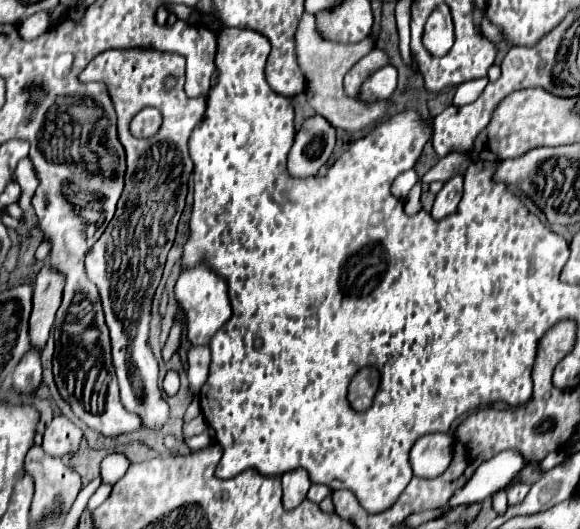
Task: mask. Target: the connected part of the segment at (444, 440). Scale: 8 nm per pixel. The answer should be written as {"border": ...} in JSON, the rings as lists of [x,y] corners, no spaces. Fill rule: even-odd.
{"border":[[[437,433],[421,437],[411,449],[413,475],[423,479],[439,477],[453,459],[453,435]]]}

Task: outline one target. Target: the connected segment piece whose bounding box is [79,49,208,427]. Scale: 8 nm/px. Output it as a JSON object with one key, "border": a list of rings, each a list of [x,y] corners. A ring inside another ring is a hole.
{"border":[[[123,49],[123,51],[109,51],[97,55],[87,69],[81,73],[81,81],[101,81],[107,85],[107,91],[113,99],[115,111],[117,111],[117,129],[121,143],[127,153],[127,173],[125,173],[125,189],[123,195],[117,203],[117,213],[113,221],[107,225],[105,233],[101,239],[91,247],[85,267],[87,267],[87,277],[93,281],[101,293],[103,301],[103,311],[105,311],[105,321],[111,331],[111,345],[113,345],[113,365],[117,371],[119,387],[121,387],[121,403],[137,413],[141,421],[149,427],[159,427],[167,421],[169,415],[169,405],[163,401],[157,385],[159,377],[159,365],[151,353],[149,347],[149,321],[151,321],[151,303],[155,289],[161,281],[163,267],[167,261],[167,253],[175,241],[177,233],[177,223],[181,217],[181,211],[185,207],[185,197],[187,197],[187,181],[193,171],[193,161],[187,151],[187,139],[191,131],[201,123],[205,107],[207,107],[207,94],[196,98],[187,97],[184,91],[186,61],[181,55],[169,55],[169,53],[157,53],[157,51],[147,51],[147,49]],[[145,107],[157,107],[163,115],[163,125],[157,131],[155,137],[149,139],[135,139],[129,131],[131,119],[137,115],[137,109]]]}

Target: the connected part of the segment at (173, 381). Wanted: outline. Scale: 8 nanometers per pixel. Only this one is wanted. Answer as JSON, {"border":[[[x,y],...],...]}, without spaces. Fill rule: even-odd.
{"border":[[[170,370],[167,372],[164,380],[163,380],[163,384],[162,384],[162,388],[164,390],[164,392],[166,392],[166,396],[167,397],[171,397],[174,396],[180,387],[180,378],[177,372]]]}

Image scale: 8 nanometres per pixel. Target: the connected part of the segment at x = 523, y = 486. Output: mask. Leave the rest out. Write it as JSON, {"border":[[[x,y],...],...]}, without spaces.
{"border":[[[515,479],[515,481],[507,487],[507,501],[509,501],[509,505],[519,503],[519,501],[523,499],[523,495],[527,495],[529,487],[531,487],[531,485],[525,483],[523,479]]]}

